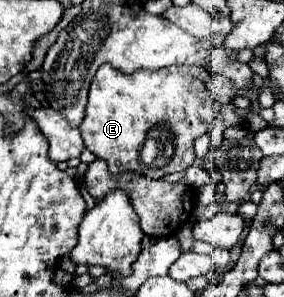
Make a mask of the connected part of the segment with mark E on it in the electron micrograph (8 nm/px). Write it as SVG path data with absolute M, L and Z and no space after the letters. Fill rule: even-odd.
M109 64L99 66L89 88L85 120L79 126L85 148L91 150L97 158L105 160L111 174L137 172L151 180L161 180L167 174L187 170L197 158L193 152L193 142L209 130L211 120L219 114L221 106L231 104L231 96L235 94L231 88L231 80L215 76L213 98L201 78L213 78L213 74L207 72L203 66L169 66L161 70L137 70L133 74L121 74Z

